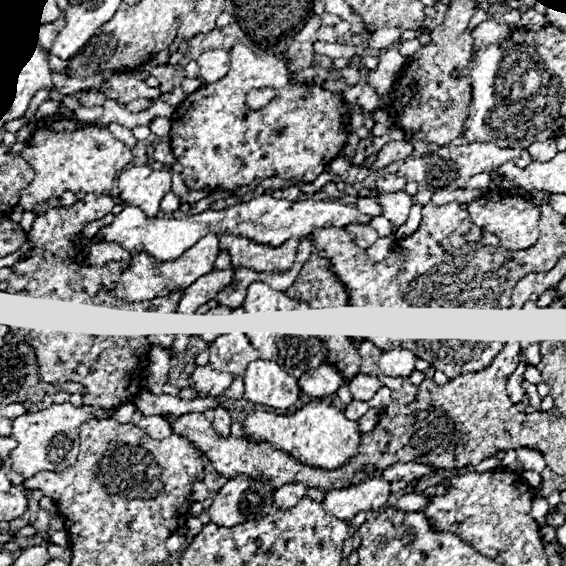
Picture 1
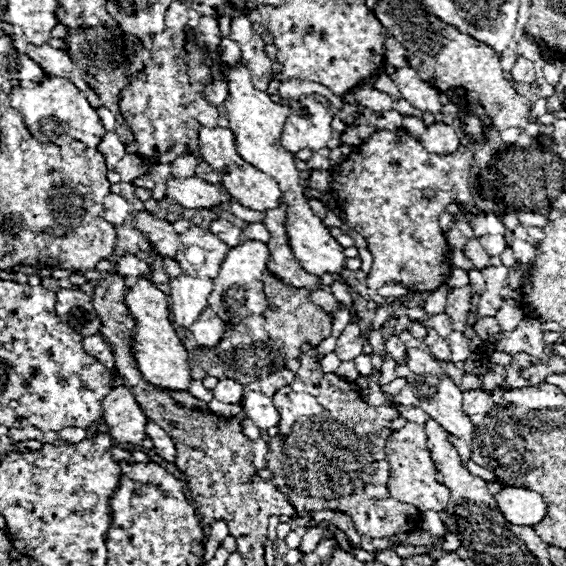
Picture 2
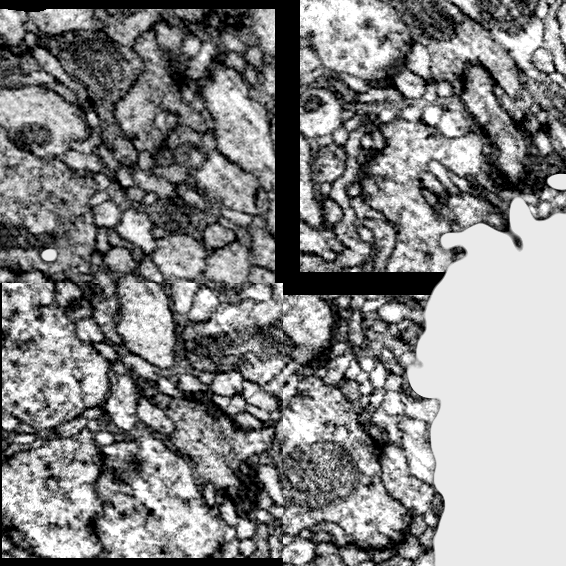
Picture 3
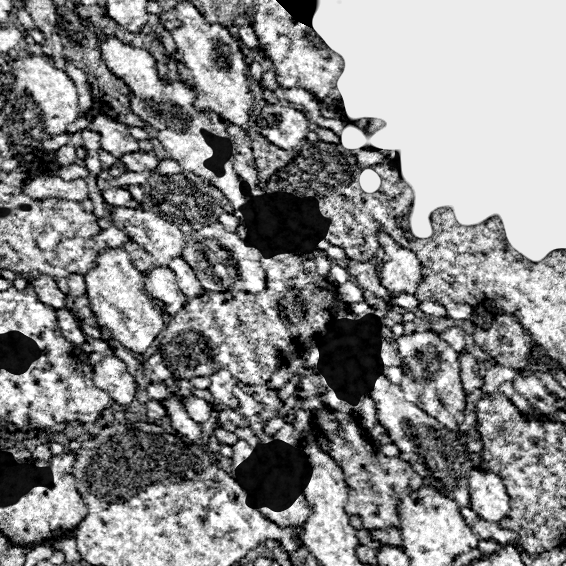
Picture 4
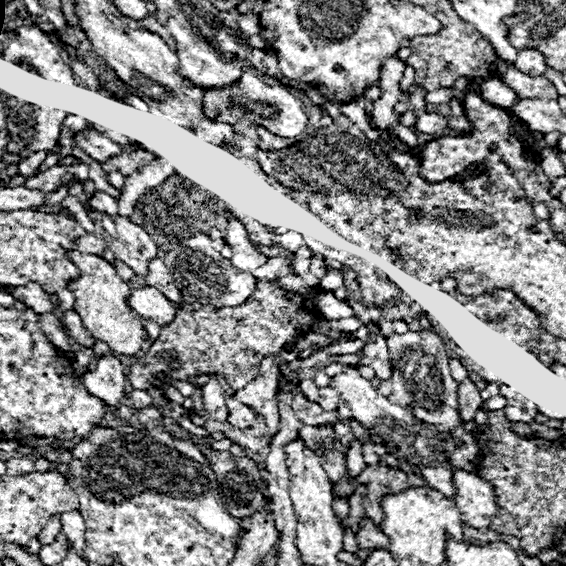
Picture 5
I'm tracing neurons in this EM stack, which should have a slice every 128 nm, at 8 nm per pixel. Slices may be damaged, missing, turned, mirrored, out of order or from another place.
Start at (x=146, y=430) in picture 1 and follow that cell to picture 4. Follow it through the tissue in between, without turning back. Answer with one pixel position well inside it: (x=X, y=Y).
(x=116, y=197)

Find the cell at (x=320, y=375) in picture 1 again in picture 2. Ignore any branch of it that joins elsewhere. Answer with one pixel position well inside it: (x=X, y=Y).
(x=208, y=331)

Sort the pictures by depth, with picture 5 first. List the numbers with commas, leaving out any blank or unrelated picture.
5, 4, 3, 2, 1

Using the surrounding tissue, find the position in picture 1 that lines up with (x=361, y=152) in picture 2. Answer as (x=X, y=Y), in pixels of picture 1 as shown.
(x=189, y=149)

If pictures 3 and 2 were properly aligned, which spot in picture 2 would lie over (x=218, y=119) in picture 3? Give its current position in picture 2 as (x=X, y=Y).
(x=227, y=111)

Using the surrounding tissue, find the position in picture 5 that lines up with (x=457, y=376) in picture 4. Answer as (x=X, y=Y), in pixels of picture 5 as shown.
(x=450, y=389)

